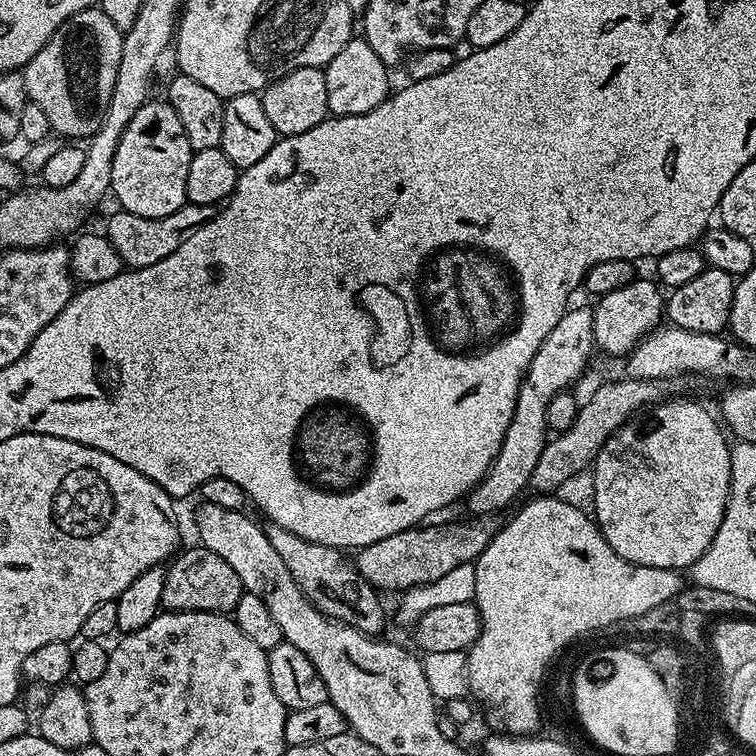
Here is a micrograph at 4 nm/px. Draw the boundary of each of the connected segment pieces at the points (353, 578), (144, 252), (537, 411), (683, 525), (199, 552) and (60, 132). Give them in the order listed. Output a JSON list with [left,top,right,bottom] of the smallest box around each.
[[263,522,384,637],[106,202,218,269],[466,306,595,517],[590,399,732,570],[161,546,245,613],[22,6,123,142]]

